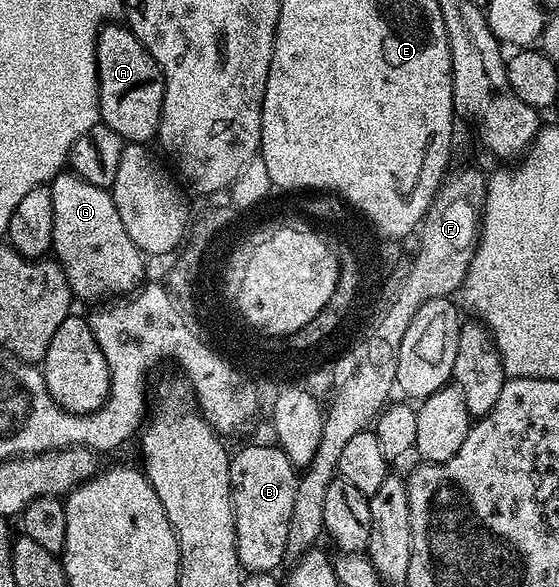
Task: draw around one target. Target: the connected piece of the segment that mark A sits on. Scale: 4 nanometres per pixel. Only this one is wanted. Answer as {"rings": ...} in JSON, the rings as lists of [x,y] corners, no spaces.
{"rings":[[[106,23],[97,36],[100,124],[111,127],[127,143],[149,143],[157,135],[165,80],[147,47],[124,24],[117,24]]]}

